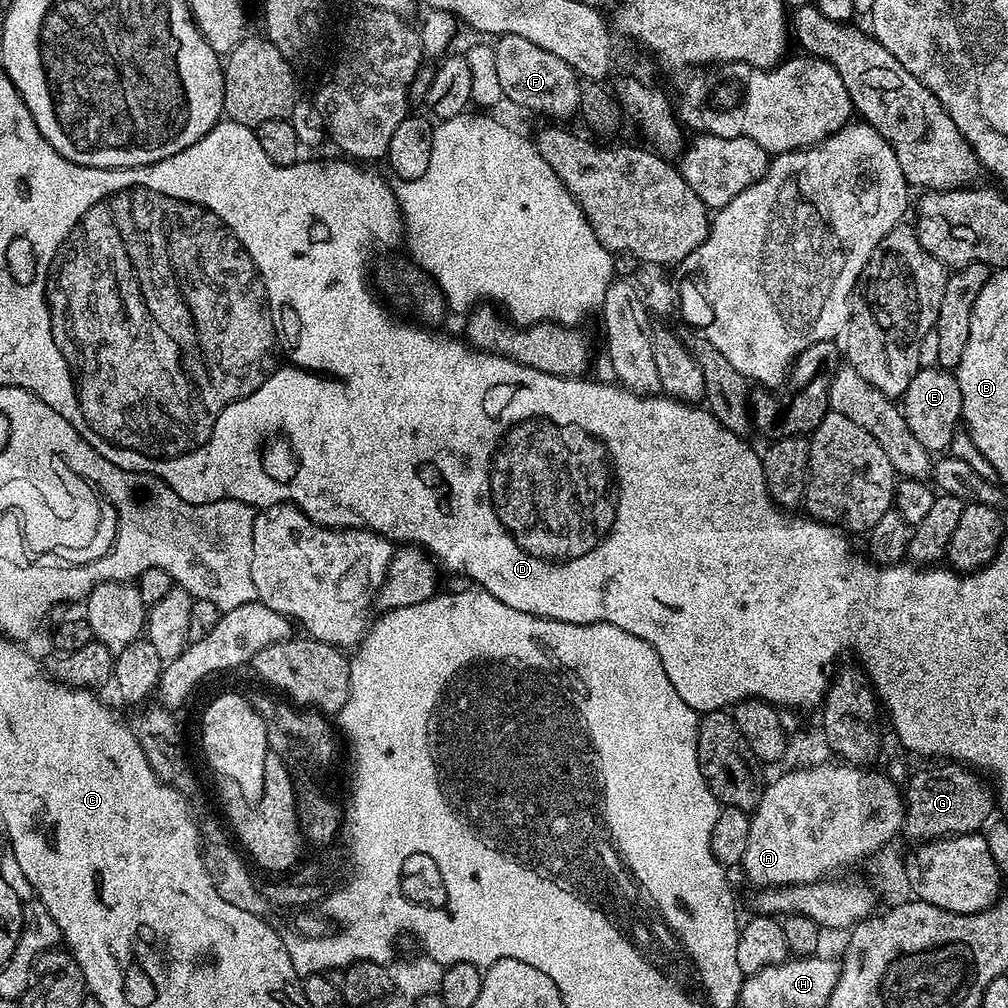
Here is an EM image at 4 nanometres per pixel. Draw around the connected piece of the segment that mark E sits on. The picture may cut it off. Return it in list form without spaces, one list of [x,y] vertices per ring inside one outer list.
[[[935,366],[923,368],[914,374],[910,386],[906,386],[902,397],[902,411],[910,434],[922,444],[930,454],[940,454],[948,450],[957,429],[961,427],[962,390],[958,390],[955,375],[949,369]]]

